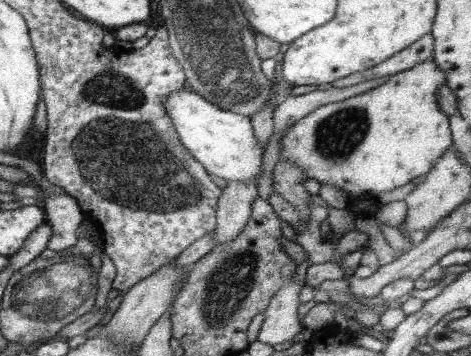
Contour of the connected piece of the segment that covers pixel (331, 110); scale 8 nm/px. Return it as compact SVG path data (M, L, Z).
M430 58L430 60L424 60L424 62L412 66L412 68L404 70L404 72L398 72L398 74L388 76L386 82L382 82L380 86L376 86L376 88L372 88L372 90L366 90L366 92L362 92L362 94L358 94L358 96L352 96L352 98L346 98L346 100L342 100L342 102L334 102L334 104L320 106L318 110L310 112L308 116L304 116L304 118L298 120L292 128L286 130L286 134L282 136L282 142L280 142L280 150L282 150L280 156L286 158L288 162L292 162L294 166L298 166L300 170L304 170L306 178L314 178L314 180L318 180L320 184L336 184L336 186L340 186L340 188L350 196L350 200L358 206L358 210L368 212L370 208L378 208L378 210L380 210L380 218L376 218L376 220L388 222L388 204L382 206L376 198L380 198L382 192L390 192L390 190L394 190L394 188L398 188L398 186L404 186L404 184L408 184L408 182L418 182L418 178L426 176L426 174L430 172L432 164L434 164L438 158L442 158L444 152L452 146L450 116L444 114L444 112L440 110L440 106L438 106L438 90L444 88L444 86L446 86L446 74L444 74L444 70L440 70L438 64L436 64L432 58Z

